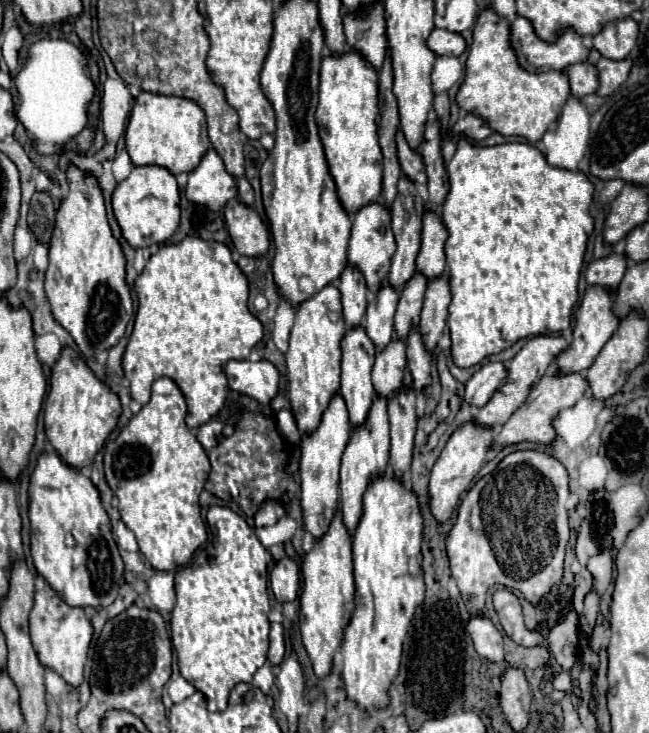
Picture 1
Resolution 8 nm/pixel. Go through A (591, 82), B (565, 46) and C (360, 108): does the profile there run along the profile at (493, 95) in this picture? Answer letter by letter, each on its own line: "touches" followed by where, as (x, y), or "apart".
A: touches (568, 82)
B: touches (520, 65)
C: apart

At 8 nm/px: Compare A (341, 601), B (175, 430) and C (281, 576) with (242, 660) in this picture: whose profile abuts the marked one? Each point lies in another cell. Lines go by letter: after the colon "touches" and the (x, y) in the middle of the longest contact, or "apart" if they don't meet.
A: apart
B: touches (186, 563)
C: touches (268, 572)

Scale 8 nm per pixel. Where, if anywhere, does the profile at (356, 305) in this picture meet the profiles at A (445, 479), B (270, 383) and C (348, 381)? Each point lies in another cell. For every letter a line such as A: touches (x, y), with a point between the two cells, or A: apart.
A: apart
B: apart
C: touches (355, 326)

